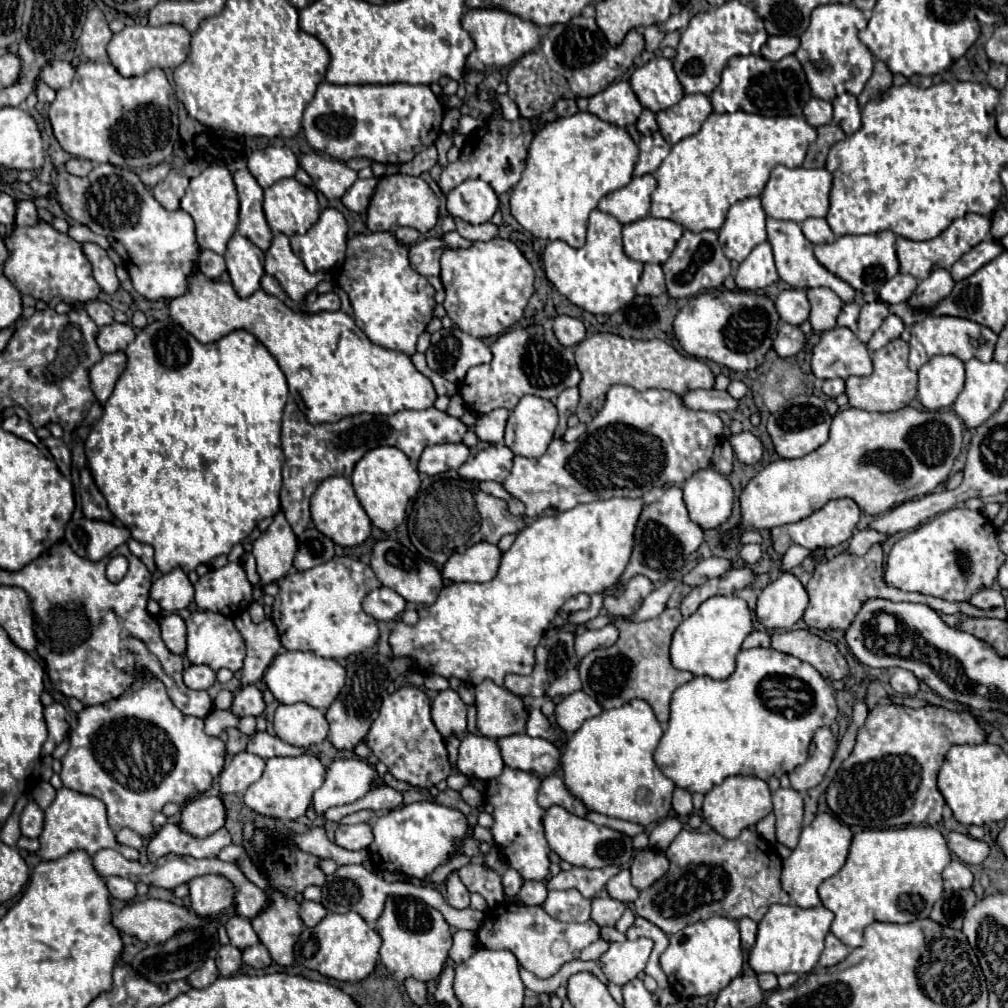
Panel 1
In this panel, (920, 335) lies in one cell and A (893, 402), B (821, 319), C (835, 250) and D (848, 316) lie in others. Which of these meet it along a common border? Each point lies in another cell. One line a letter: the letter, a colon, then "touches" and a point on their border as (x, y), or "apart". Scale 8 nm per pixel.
A: touches (908, 358)
B: apart
C: apart
D: apart

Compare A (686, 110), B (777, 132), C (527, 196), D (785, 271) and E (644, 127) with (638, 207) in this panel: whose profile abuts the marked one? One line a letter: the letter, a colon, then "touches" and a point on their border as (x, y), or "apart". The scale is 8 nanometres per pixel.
A: apart
B: touches (652, 193)
C: touches (614, 190)
D: apart
E: apart

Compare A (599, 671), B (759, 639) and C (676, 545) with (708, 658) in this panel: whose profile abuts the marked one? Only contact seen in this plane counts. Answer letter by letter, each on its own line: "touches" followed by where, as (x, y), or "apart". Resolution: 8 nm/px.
A: touches (670, 656)
B: touches (746, 637)
C: apart

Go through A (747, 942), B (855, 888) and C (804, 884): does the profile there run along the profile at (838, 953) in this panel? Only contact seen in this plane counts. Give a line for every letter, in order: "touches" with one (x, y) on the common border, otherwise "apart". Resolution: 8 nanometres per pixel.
A: apart
B: touches (840, 940)
C: apart

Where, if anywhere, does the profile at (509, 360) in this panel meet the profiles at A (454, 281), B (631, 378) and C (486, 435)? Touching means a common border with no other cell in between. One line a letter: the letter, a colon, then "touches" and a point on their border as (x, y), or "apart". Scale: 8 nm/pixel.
A: touches (505, 331)
B: touches (576, 366)
C: touches (495, 409)

